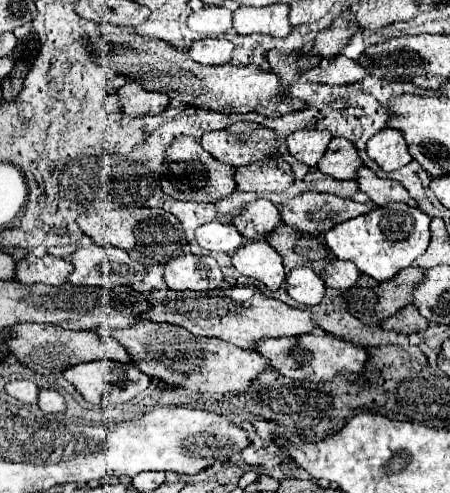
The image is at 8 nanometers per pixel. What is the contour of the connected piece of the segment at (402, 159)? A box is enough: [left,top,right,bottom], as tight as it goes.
[368,128,412,172]

